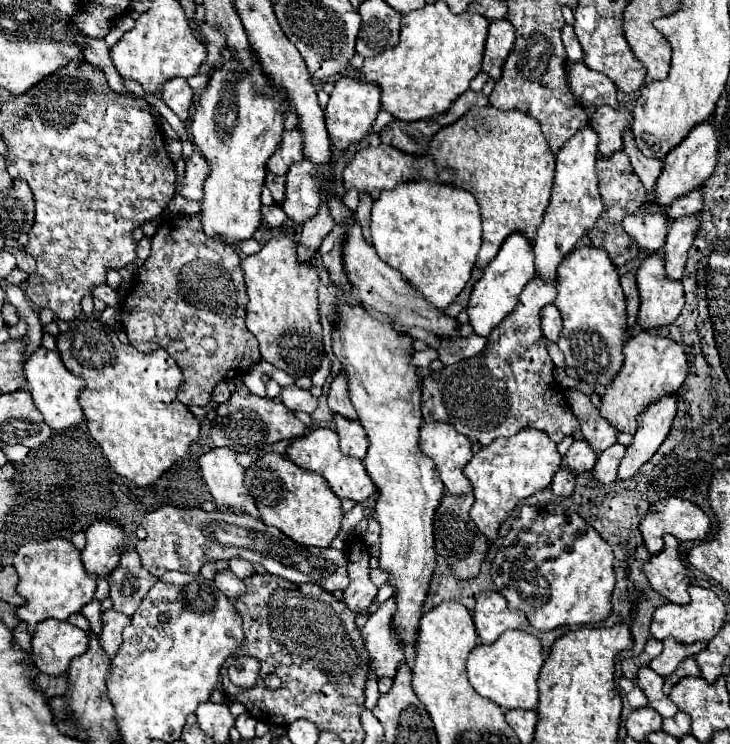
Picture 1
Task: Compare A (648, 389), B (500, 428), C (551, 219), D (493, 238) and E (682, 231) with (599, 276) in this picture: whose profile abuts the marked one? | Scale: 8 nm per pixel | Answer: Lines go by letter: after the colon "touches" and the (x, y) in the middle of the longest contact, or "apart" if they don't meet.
A: touches (621, 364)
B: touches (556, 291)
C: touches (561, 261)
D: apart
E: apart

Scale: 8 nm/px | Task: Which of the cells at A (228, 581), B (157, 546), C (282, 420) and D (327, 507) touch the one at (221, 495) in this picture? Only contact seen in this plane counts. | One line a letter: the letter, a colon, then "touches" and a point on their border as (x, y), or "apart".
A: apart
B: touches (250, 515)
C: touches (225, 447)
D: touches (250, 493)

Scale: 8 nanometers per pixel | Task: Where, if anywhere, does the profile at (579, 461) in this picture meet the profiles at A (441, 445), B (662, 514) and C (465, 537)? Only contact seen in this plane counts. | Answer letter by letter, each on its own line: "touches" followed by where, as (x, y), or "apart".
A: apart
B: apart
C: apart

